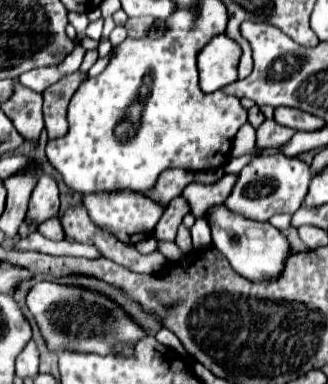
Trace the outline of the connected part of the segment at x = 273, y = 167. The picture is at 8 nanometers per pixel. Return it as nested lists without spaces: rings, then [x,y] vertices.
[[[269,154],[253,158],[239,174],[237,182],[225,200],[225,206],[235,214],[243,214],[251,220],[269,220],[275,214],[295,214],[305,200],[311,182],[311,168],[299,158],[289,158],[285,154]]]

